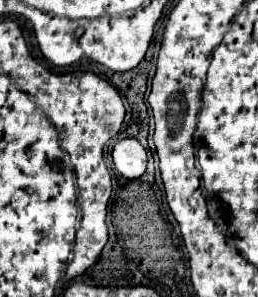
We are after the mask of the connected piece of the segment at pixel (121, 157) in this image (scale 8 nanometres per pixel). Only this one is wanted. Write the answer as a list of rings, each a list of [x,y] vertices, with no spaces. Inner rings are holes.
[[[134,138],[116,142],[116,146],[112,150],[112,158],[114,158],[114,166],[116,166],[118,174],[124,176],[126,180],[136,180],[146,172],[146,162],[148,162],[146,150]]]

